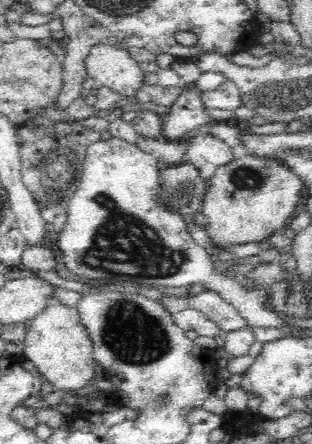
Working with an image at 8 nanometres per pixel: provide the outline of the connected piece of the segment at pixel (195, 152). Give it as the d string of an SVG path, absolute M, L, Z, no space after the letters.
M211 133L191 135L187 143L188 149L184 155L184 160L189 161L195 168L200 169L208 163L219 167L219 165L225 165L234 159L232 148Z

